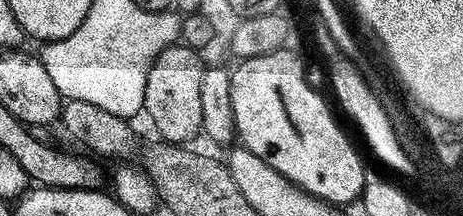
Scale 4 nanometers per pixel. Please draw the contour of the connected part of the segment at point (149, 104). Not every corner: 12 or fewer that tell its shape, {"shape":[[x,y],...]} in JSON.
{"shape":[[178,42],[153,59],[144,115],[170,144],[199,136],[205,68]]}

